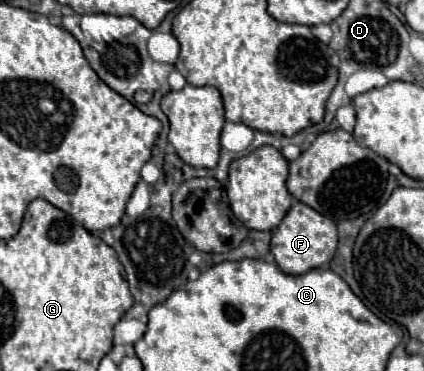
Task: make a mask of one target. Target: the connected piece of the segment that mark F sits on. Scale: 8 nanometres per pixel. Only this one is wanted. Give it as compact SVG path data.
M294 201L286 217L280 221L280 225L272 231L272 241L270 241L270 253L274 255L276 265L286 273L286 275L302 275L310 269L316 269L324 263L328 263L334 257L338 245L338 233L336 233L336 223L330 221L328 217L320 215L306 203Z

